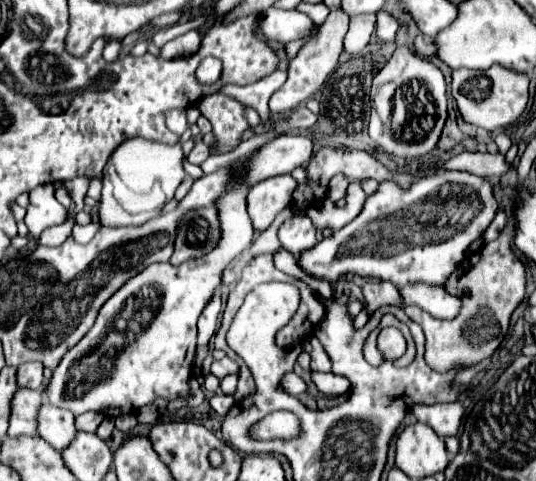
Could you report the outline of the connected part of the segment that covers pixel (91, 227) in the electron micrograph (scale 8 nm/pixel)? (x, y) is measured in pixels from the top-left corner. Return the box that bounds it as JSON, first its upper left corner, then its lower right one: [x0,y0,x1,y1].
[72,222,100,244]

